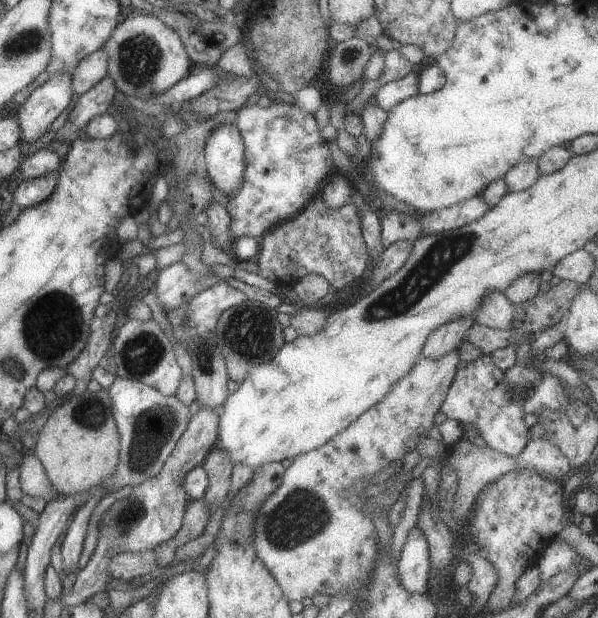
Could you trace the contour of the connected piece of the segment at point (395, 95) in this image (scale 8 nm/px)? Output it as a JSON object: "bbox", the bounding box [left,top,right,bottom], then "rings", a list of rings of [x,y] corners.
{"bbox":[371,67,419,112],"rings":[[[417,67],[416,70],[413,70],[405,78],[381,85],[375,91],[371,102],[389,112],[396,104],[404,101],[406,98],[415,97],[419,94],[419,69]]]}

